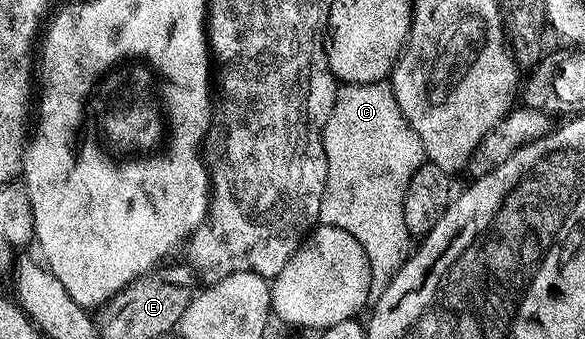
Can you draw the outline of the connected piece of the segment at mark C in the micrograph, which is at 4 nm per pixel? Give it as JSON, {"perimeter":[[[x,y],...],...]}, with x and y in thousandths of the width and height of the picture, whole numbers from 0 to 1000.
{"perimeter":[[[656,233],[615,251],[586,245],[574,260],[569,327],[552,378],[552,431],[559,537],[556,575],[549,587],[545,652],[597,684],[622,735],[632,805],[629,891],[639,894],[651,882],[672,811],[679,811],[706,743],[706,702],[692,670],[692,563],[699,552],[699,528],[706,528],[709,507],[726,481],[720,410],[713,410],[713,386],[699,375],[685,316],[679,316],[679,280],[672,280],[667,236]]]}

